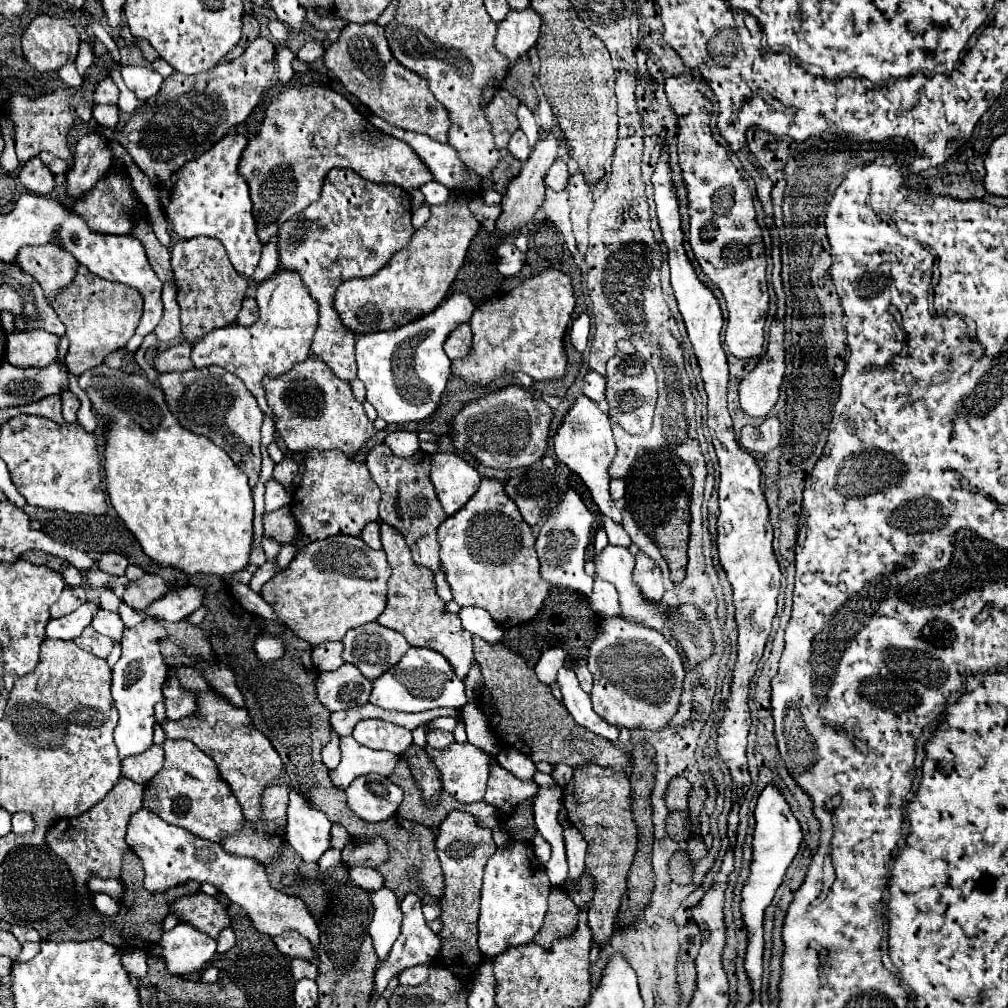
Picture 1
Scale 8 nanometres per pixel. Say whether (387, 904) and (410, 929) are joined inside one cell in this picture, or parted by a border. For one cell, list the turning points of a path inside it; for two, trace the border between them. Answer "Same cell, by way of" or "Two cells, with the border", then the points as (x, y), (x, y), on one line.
Two cells, with the border (378, 965), (387, 961), (392, 945), (400, 936), (402, 924), (400, 903)

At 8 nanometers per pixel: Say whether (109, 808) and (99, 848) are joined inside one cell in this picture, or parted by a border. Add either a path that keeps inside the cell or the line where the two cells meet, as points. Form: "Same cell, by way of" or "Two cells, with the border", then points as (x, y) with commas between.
Same cell, by way of (112, 821)

